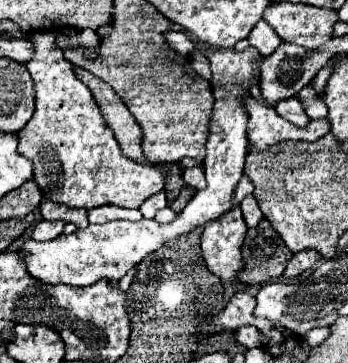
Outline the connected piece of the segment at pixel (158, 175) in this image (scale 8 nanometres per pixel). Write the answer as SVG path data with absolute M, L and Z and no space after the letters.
M35 31L29 40L35 44L35 57L27 63L27 69L33 77L35 85L35 113L31 121L17 133L19 135L19 147L17 151L33 161L33 181L37 187L49 197L51 201L57 201L59 205L75 207L75 209L93 209L99 205L119 205L119 207L141 207L145 199L151 195L163 191L163 179L165 173L159 165L141 165L125 157L113 137L113 131L109 125L105 125L105 117L101 117L99 105L93 101L93 95L85 87L85 83L75 75L73 65L65 61L63 53L55 49L55 32Z

